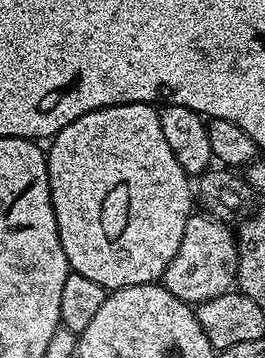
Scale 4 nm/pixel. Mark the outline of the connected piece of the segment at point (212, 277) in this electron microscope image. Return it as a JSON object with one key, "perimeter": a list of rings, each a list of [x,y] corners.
{"perimeter":[[[196,211],[188,218],[186,231],[182,231],[182,243],[178,243],[178,255],[170,259],[170,267],[166,267],[162,284],[170,291],[170,295],[187,301],[189,305],[195,307],[204,301],[218,299],[218,295],[229,292],[236,285],[237,263],[235,232],[231,228],[228,230],[218,218],[207,217],[206,214]]]}

